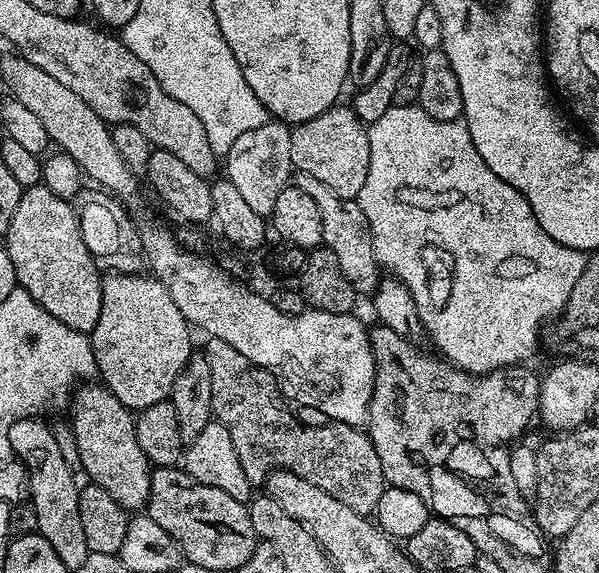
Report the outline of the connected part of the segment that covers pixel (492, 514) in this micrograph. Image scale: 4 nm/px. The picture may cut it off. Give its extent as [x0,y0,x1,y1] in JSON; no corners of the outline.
[367,324,534,525]

